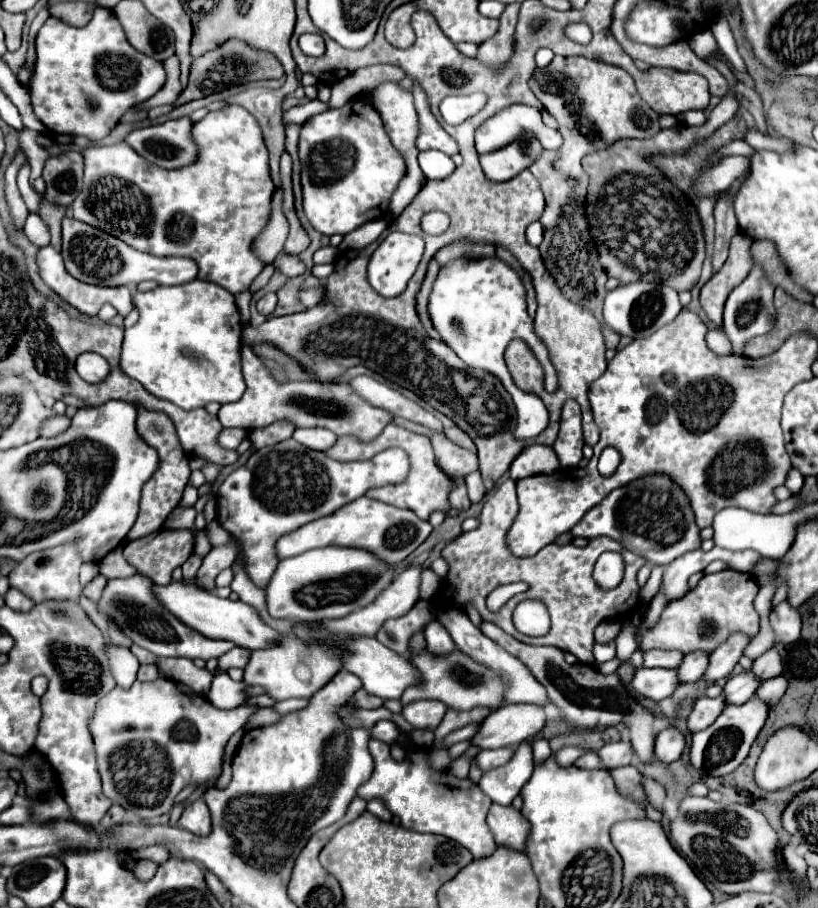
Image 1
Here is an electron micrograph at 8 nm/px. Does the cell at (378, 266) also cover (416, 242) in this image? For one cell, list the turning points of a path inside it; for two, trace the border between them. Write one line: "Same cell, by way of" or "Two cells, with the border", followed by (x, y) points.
Same cell, by way of (397, 251)

